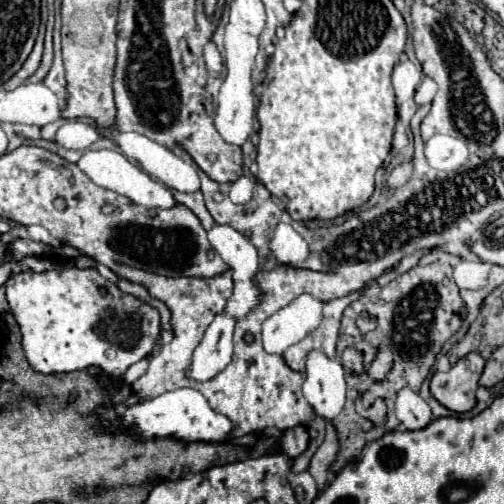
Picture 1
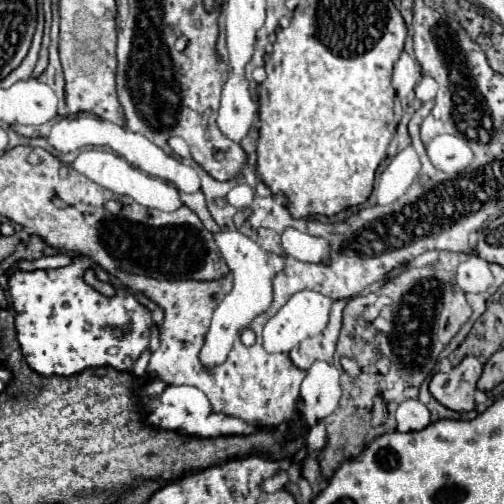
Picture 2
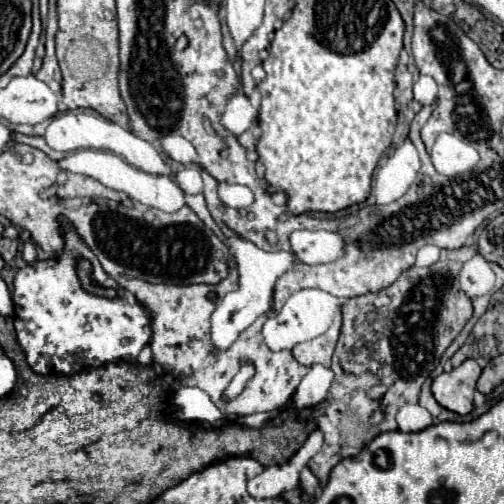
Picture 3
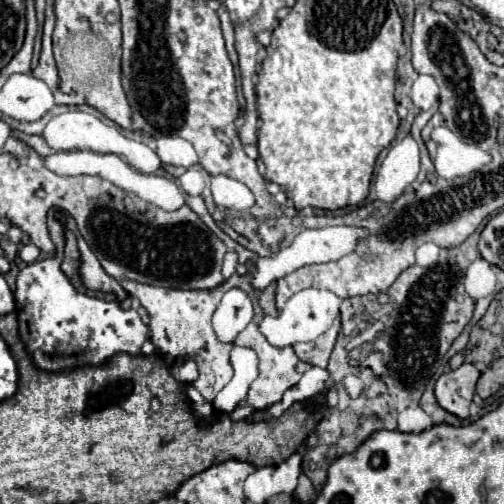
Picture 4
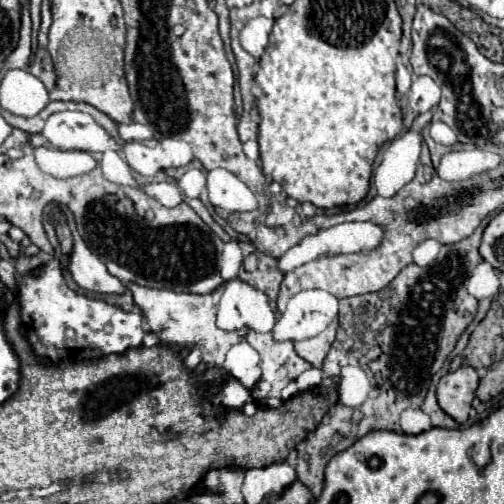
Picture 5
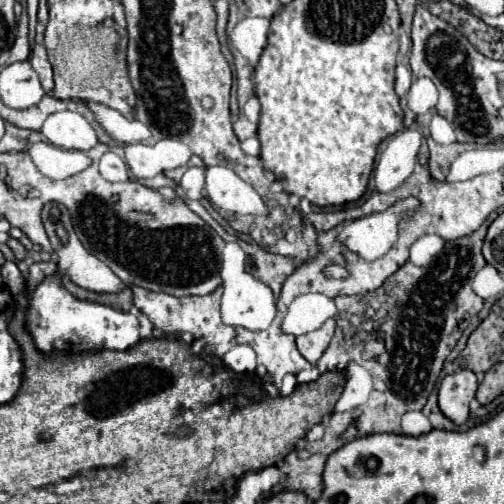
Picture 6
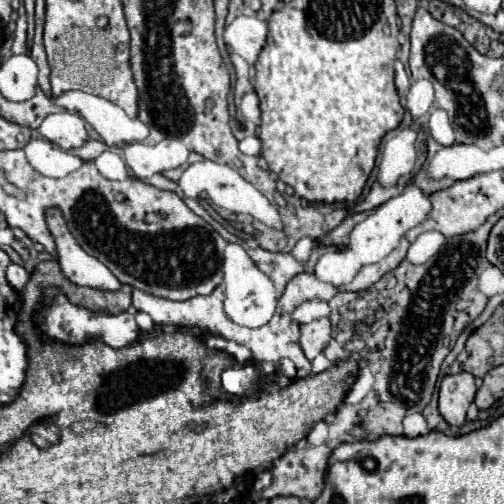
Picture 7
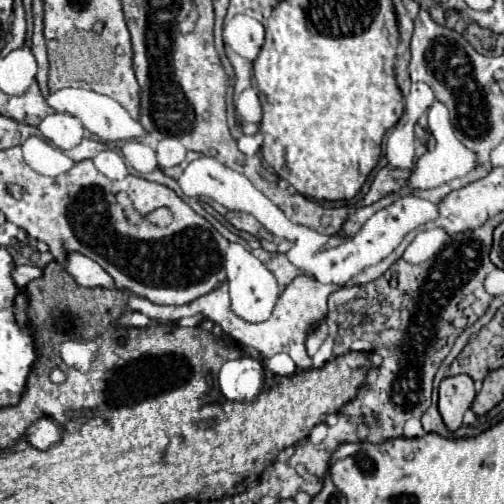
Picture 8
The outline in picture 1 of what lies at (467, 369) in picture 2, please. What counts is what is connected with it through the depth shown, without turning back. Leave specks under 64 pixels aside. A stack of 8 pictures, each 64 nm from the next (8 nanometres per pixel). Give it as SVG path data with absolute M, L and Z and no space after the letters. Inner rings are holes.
M478 354L460 358L450 372L434 372L430 380L432 396L452 412L468 412L476 406L476 388L484 370L484 360Z

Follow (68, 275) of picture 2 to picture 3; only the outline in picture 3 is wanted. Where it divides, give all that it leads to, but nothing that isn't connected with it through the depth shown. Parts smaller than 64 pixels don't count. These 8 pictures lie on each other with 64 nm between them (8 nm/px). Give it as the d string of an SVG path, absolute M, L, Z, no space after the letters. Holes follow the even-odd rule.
M64 242L64 250L56 258L38 260L18 270L14 278L14 322L18 342L28 358L28 364L38 374L74 374L84 368L98 368L108 362L136 362L140 350L150 342L152 328L148 314L140 304L130 304L122 298L100 298L82 290L76 276L76 256L80 252L72 250L72 244Z

